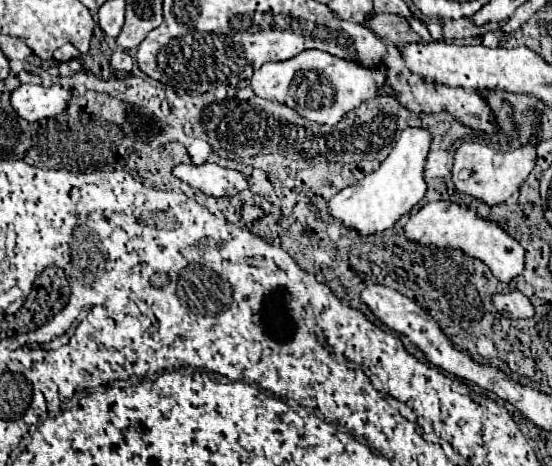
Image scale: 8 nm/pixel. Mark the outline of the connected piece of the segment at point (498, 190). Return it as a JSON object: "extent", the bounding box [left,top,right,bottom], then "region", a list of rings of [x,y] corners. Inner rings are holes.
{"extent":[453,141,535,207],"region":[[[467,141],[463,143],[457,153],[455,153],[455,161],[453,161],[453,185],[457,187],[457,191],[471,195],[477,201],[487,203],[489,207],[507,201],[515,191],[519,191],[519,187],[523,185],[523,181],[527,179],[527,175],[531,173],[531,169],[535,167],[535,141],[531,141],[527,147],[521,147],[517,151],[495,151],[485,143],[473,143]]]}

